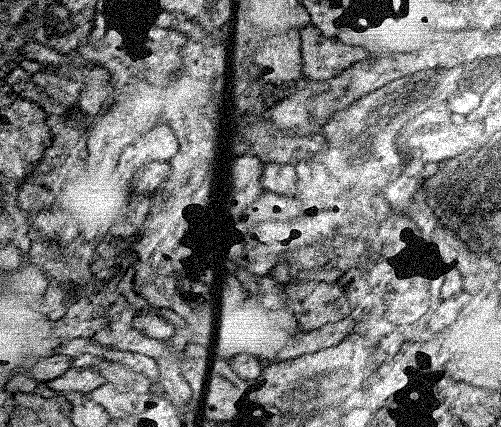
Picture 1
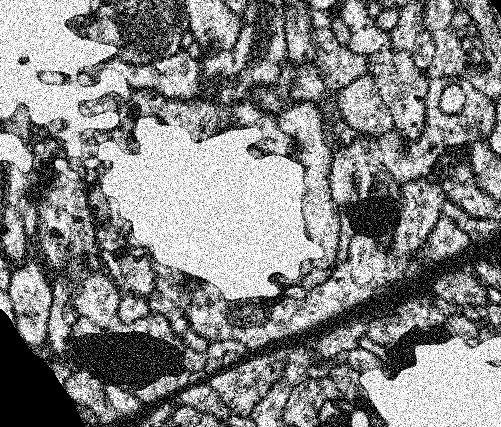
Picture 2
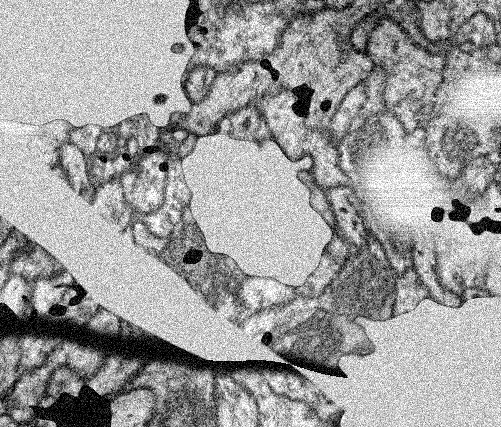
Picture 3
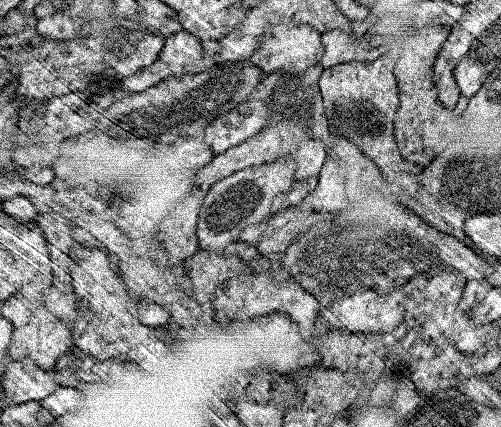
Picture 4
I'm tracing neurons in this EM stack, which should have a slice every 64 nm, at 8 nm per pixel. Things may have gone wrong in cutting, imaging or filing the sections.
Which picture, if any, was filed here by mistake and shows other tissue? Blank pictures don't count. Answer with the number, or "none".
none

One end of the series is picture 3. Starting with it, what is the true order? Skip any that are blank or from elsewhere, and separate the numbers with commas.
3, 4, 2, 1

